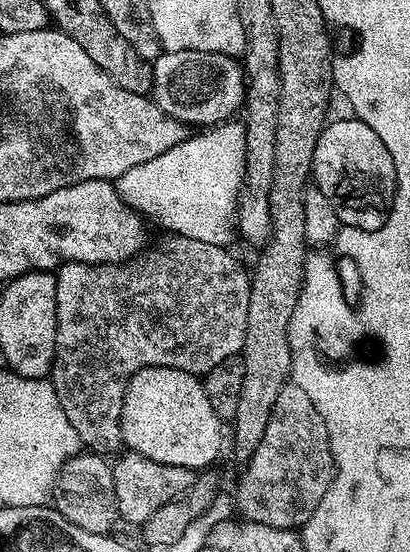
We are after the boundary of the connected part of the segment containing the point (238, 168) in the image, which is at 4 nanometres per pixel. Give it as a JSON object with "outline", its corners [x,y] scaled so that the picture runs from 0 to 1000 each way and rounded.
{"outline":[[[551,219],[527,225],[507,234],[493,236],[488,241],[473,243],[468,248],[449,252],[441,259],[429,259],[417,270],[407,270],[407,277],[388,277],[388,284],[368,284],[368,292],[349,292],[349,299],[329,299],[329,306],[310,306],[310,313],[300,313],[280,326],[280,337],[290,357],[300,357],[300,364],[320,379],[329,379],[356,399],[385,404],[393,411],[405,411],[405,420],[424,426],[444,426],[446,429],[466,429],[476,437],[505,437],[505,444],[541,446],[539,433],[559,433],[573,426],[578,418],[578,351],[588,341],[593,328],[593,313],[598,312],[598,264],[602,263],[602,248],[598,246],[595,221]]]}

